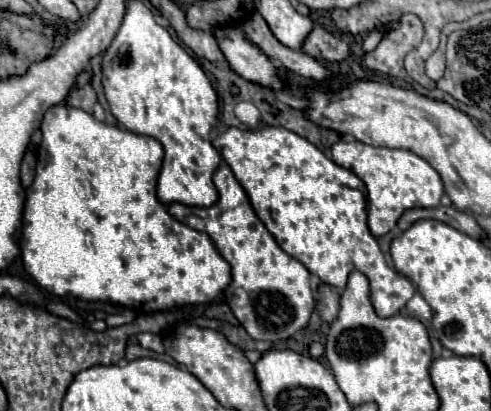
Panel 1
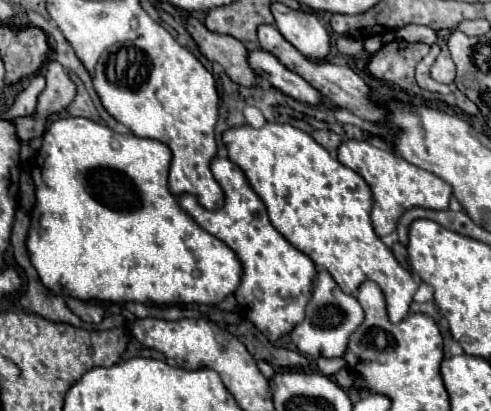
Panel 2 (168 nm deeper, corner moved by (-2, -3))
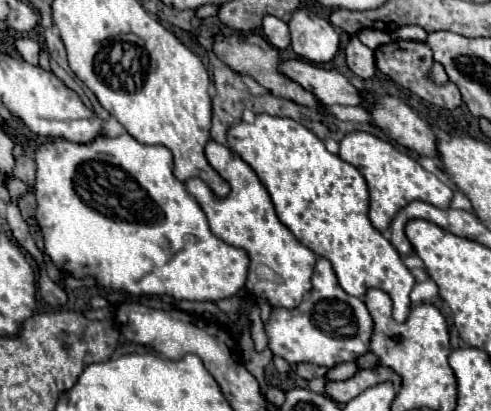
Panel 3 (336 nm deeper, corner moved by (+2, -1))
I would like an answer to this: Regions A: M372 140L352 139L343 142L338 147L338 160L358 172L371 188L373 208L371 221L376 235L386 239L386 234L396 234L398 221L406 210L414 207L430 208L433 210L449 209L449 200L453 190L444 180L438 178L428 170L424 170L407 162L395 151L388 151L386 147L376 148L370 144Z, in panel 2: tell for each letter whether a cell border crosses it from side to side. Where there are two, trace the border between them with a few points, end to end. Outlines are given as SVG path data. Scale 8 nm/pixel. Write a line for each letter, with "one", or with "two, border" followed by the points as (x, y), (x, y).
A: one

